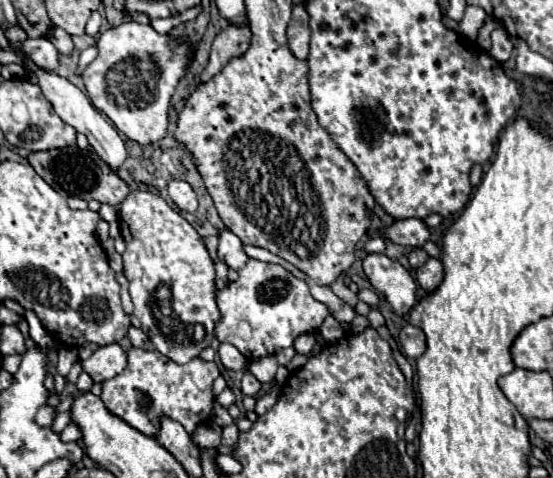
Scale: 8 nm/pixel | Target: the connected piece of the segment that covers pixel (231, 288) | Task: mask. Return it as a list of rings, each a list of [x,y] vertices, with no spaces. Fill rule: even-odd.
[[[254,258],[238,270],[236,282],[230,282],[218,292],[216,304],[220,310],[220,322],[214,330],[216,338],[236,346],[250,362],[290,348],[300,334],[316,334],[328,316],[328,308],[312,298],[304,280],[280,264],[266,264]]]

